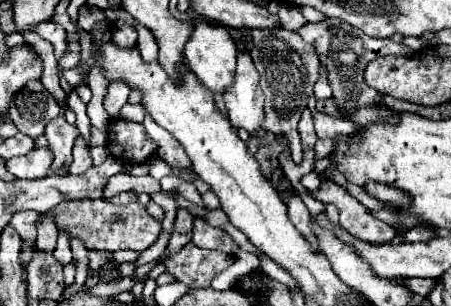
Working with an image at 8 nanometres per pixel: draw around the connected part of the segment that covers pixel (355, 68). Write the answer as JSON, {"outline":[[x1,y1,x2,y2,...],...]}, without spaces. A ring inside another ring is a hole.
{"outline":[[325,19,319,23,305,23,297,33,303,37,303,41,315,45,321,63,329,71,329,83,333,89,333,99,343,111,351,113,351,121,355,125,365,125,369,121,377,121,379,117,387,117,387,121,391,121,391,123,397,121,397,113,383,107,379,93,363,81,363,69,367,67,369,61,383,57,383,55,409,57,409,55,419,55,419,51,413,51,401,43,395,43,393,39,371,39,361,29,355,29,341,19],[373,103,379,103,381,107,375,109,375,107,371,107]]}

